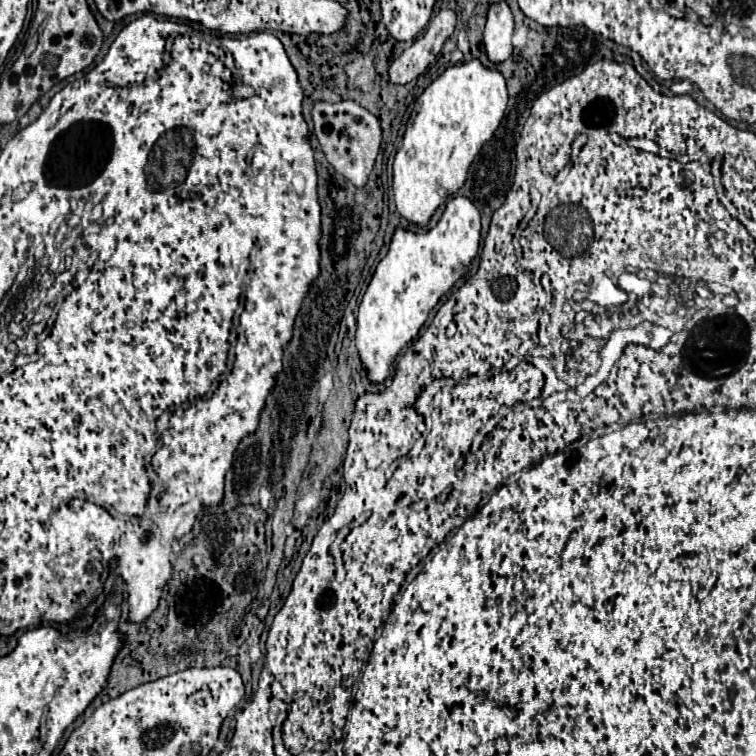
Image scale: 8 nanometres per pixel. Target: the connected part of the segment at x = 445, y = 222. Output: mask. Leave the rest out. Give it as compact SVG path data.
M455 196L447 202L445 212L435 228L421 232L421 234L413 234L403 228L395 230L389 252L377 264L377 270L367 286L367 292L365 292L365 296L359 304L359 312L357 312L357 340L355 340L355 344L357 344L361 364L363 364L367 378L371 382L383 384L389 378L393 360L401 352L401 348L405 348L417 336L419 328L425 324L429 312L437 306L441 296L447 294L455 286L455 282L461 280L469 272L471 262L479 252L479 242L481 242L479 210L473 206L471 200L467 200L463 196Z

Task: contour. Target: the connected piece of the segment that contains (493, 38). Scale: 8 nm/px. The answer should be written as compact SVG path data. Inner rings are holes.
M507 2L491 4L483 32L483 46L491 62L499 64L511 56L513 52L511 36L513 36L513 14Z

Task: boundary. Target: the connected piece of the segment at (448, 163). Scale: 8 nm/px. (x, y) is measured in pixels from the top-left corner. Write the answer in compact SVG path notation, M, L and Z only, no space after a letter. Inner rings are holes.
M471 60L459 66L447 68L437 80L431 82L429 88L415 100L415 120L411 118L405 130L403 148L397 150L393 160L393 194L397 212L411 224L427 226L433 212L449 200L467 180L467 172L479 150L487 140L493 138L495 130L499 128L499 122L507 108L507 88L505 78L497 70L487 70L479 60ZM409 150L415 150L413 158L407 156Z

